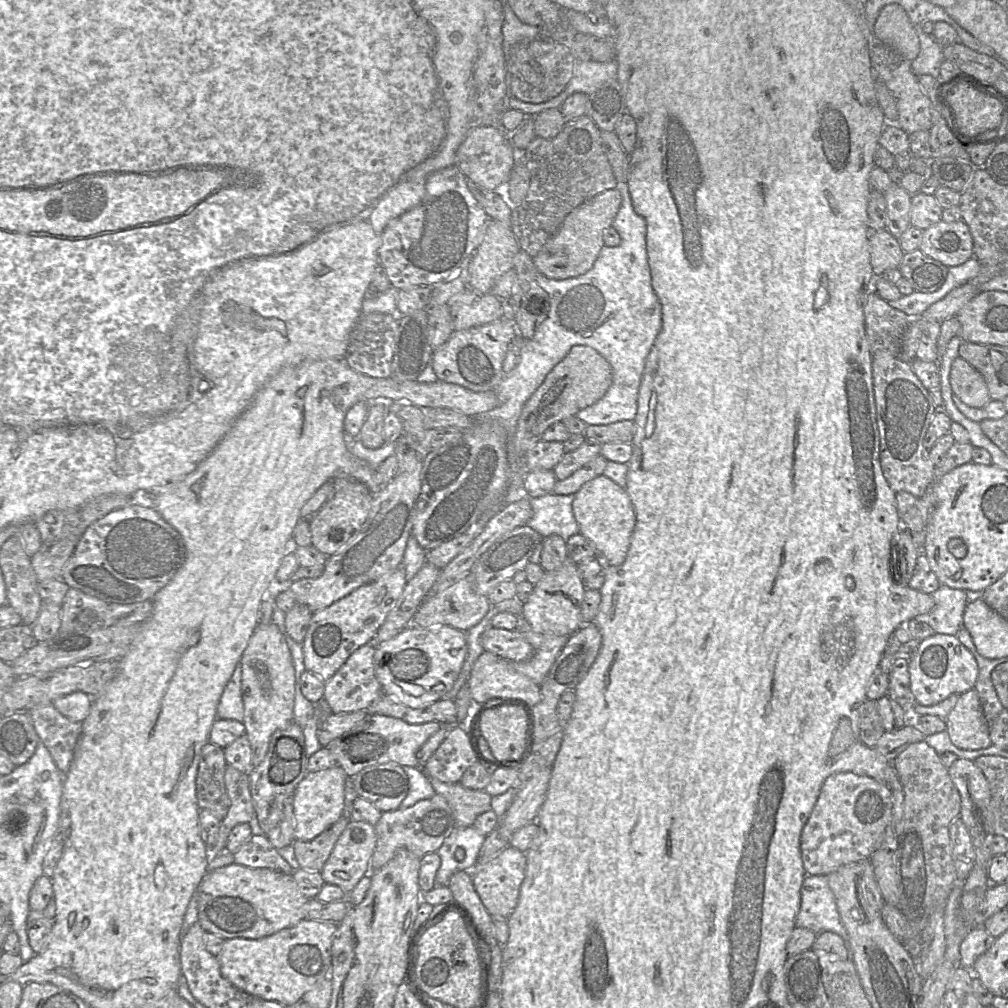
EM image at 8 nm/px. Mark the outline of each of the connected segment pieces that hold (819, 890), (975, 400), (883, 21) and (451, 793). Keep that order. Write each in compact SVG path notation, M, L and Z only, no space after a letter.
M805 876L795 927L807 928L817 935L826 931L836 933L849 949L848 935L841 922L827 876Z
M960 356L950 369L952 392L967 406L983 408L991 400L984 377Z
M888 4L880 11L874 27L875 39L896 50L905 60L913 61L920 52L920 40L905 9Z
M436 778L429 780L436 792L443 796L450 805L456 827L474 825L476 818L491 808L491 798L485 790L475 790L458 783L444 783Z

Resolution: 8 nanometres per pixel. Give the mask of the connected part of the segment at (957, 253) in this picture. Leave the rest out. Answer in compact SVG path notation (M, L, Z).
M940 220L923 231L919 249L925 255L947 267L958 266L973 257L973 239L967 224L963 220L949 223Z

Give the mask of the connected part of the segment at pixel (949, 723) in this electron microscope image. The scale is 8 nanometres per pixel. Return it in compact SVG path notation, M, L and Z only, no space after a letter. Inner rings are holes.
M974 688L960 694L946 719L946 730L952 743L960 749L978 750L992 744L980 698Z

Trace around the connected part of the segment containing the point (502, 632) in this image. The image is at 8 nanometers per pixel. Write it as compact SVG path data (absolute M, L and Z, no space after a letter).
M488 628L481 637L484 651L510 662L528 660L533 655L533 647L518 630L506 630L501 628Z

